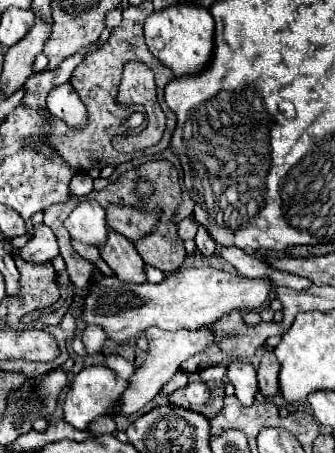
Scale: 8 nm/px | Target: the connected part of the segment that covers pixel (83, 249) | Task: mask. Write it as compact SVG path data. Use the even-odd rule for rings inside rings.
M73 239L71 240L71 245L75 249L75 251L77 251L79 255L81 255L81 257L93 263L103 275L115 275L114 271L100 257L99 250L96 247L75 241Z

